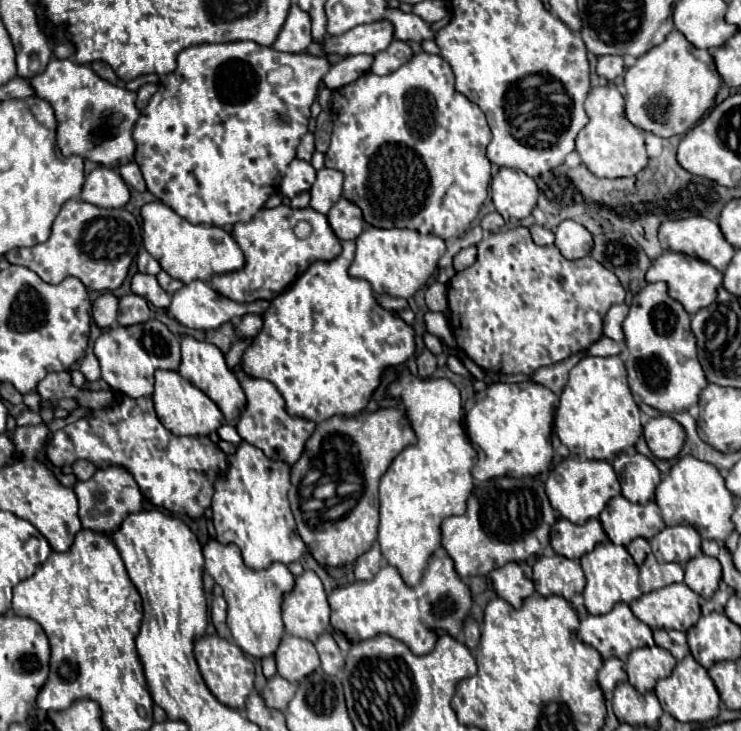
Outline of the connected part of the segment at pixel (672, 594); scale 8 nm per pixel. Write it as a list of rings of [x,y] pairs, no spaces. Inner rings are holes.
[[[674,583],[644,593],[630,609],[650,629],[688,631],[700,617],[700,597],[688,585]]]

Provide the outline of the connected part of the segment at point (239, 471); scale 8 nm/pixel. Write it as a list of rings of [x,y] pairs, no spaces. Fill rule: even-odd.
[[[242,441],[238,451],[228,457],[226,477],[216,481],[212,499],[212,523],[216,537],[224,545],[236,545],[242,561],[250,569],[266,569],[280,561],[284,565],[298,561],[306,545],[296,531],[296,521],[288,505],[290,467],[284,461],[268,459],[260,449]]]

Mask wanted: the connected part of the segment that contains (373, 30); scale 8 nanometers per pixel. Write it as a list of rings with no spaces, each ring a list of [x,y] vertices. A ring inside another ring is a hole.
[[[374,21],[366,25],[358,25],[350,29],[348,33],[340,37],[326,37],[324,39],[324,51],[328,55],[358,55],[368,53],[376,55],[378,51],[384,51],[394,39],[394,27],[390,21]]]

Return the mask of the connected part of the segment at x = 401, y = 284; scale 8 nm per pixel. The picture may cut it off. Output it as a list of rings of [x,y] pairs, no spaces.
[[[366,227],[364,233],[356,239],[356,255],[348,269],[350,277],[366,279],[376,295],[392,297],[412,297],[418,293],[426,281],[436,273],[438,259],[444,255],[446,245],[436,235],[420,237],[410,229],[376,229]]]

